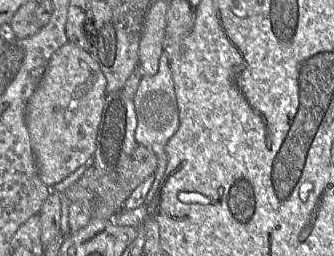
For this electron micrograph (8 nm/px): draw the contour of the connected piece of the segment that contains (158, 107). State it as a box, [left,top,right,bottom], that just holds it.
[132,52,179,157]

